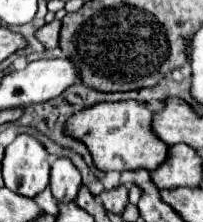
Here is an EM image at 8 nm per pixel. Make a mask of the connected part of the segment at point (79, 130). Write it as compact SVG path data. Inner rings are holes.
M140 101L98 103L86 111L76 113L68 121L66 131L88 145L96 167L102 171L126 171L126 169L154 171L158 165L166 161L168 145L162 143L158 135L154 135L154 129L150 127L152 119L154 111L150 111Z

